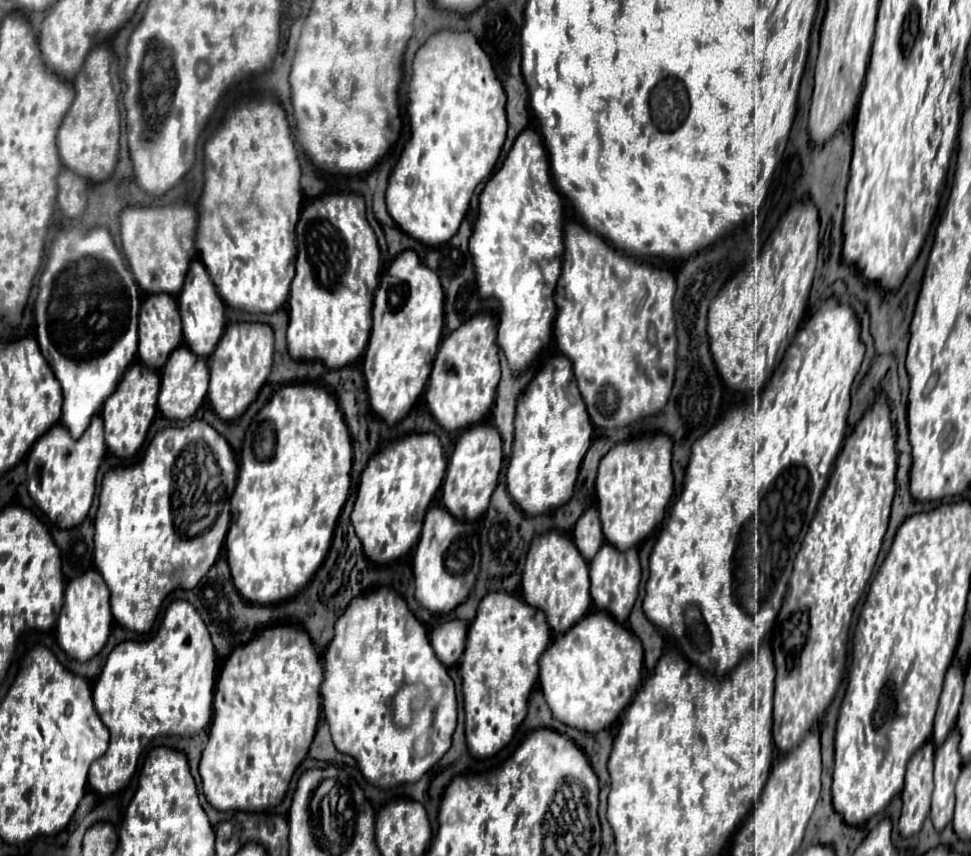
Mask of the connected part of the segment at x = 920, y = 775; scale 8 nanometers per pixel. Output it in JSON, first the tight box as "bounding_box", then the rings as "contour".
{"bounding_box":[898,744,934,838],"contour":[[[924,744],[908,762],[906,770],[906,786],[902,792],[902,816],[898,822],[898,830],[902,838],[910,838],[920,832],[928,812],[932,798],[932,770],[934,770],[934,744]]]}

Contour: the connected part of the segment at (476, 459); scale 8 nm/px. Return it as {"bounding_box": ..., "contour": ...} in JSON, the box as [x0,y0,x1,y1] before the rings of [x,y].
{"bounding_box":[442,424,502,520],"contour":[[[478,424],[474,428],[464,430],[458,436],[456,448],[450,456],[446,478],[442,484],[442,504],[444,508],[458,520],[478,520],[490,504],[490,496],[498,484],[498,476],[502,470],[502,440],[498,430],[488,424]]]}

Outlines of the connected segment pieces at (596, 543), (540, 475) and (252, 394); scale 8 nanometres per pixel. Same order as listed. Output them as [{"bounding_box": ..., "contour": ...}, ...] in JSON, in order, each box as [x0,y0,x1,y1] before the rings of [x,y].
[{"bounding_box":[572,508,604,562],"contour":[[[588,508],[580,516],[580,520],[576,522],[576,528],[574,528],[572,538],[574,538],[574,544],[576,544],[578,552],[582,554],[582,558],[586,562],[590,562],[596,556],[598,548],[602,548],[602,544],[604,544],[602,524],[598,520],[596,508]]]},{"bounding_box":[506,356,594,516],"contour":[[[566,356],[550,358],[532,378],[522,400],[518,400],[514,428],[514,446],[506,468],[510,498],[530,516],[546,514],[570,502],[580,464],[592,444],[594,426],[590,424],[586,404],[582,404],[582,396],[574,384],[574,372]]]},{"bounding_box":[208,322,274,422],"contour":[[[242,322],[226,326],[226,332],[218,342],[218,348],[208,358],[210,366],[208,400],[212,404],[212,410],[220,416],[220,420],[236,422],[248,410],[248,406],[256,400],[260,388],[268,380],[272,364],[274,364],[274,332],[268,324]]]}]

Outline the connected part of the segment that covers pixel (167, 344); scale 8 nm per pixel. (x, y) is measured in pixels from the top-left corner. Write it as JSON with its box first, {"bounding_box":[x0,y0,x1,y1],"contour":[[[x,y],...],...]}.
{"bounding_box":[138,296,182,370],"contour":[[[148,296],[140,306],[138,324],[138,358],[152,370],[162,370],[168,356],[182,344],[182,322],[176,312],[174,296]]]}

